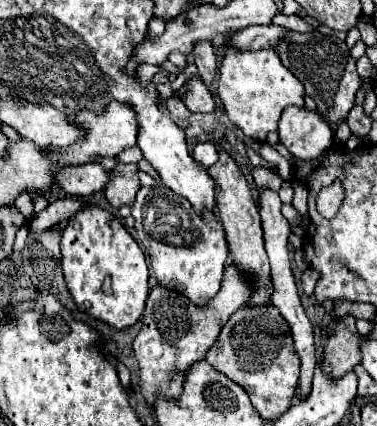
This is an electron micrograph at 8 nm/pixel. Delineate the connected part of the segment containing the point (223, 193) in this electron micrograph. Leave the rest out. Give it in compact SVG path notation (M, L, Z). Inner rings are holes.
M218 148L218 162L208 168L208 174L212 176L216 184L216 208L218 208L218 218L226 230L226 240L230 248L230 260L244 268L246 272L254 274L256 278L256 294L246 306L256 306L256 304L270 304L270 294L272 294L272 280L270 280L270 262L266 256L264 238L262 238L262 226L258 206L250 194L248 180L242 174L240 166L230 158L228 152Z

